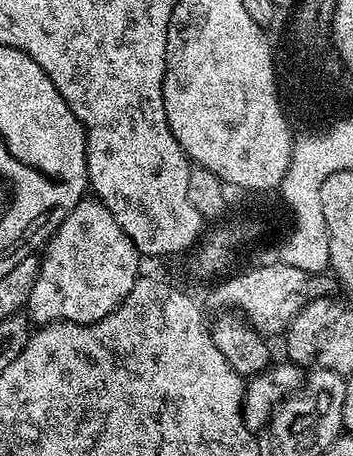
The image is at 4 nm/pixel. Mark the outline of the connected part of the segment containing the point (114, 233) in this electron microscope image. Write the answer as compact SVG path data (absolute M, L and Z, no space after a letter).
M82 199L60 220L61 226L45 245L45 257L40 258L41 270L29 296L27 313L37 327L56 321L90 325L103 319L127 299L142 272L142 254L138 253L123 227L115 223L103 202Z

